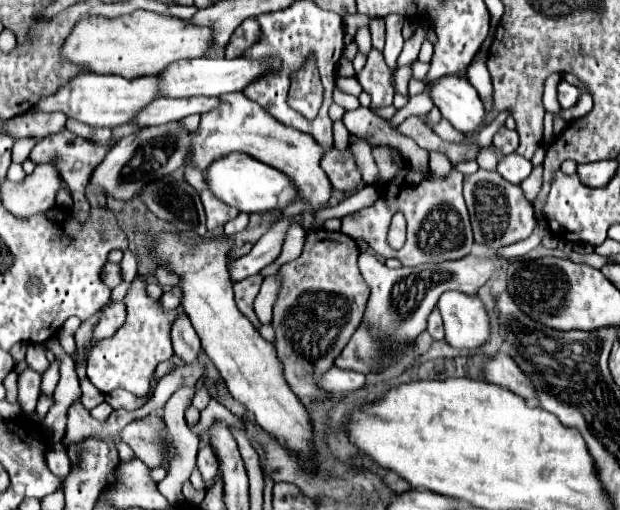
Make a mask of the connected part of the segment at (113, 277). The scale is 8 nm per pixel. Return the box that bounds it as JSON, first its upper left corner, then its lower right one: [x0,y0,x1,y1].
[101,263,121,289]

